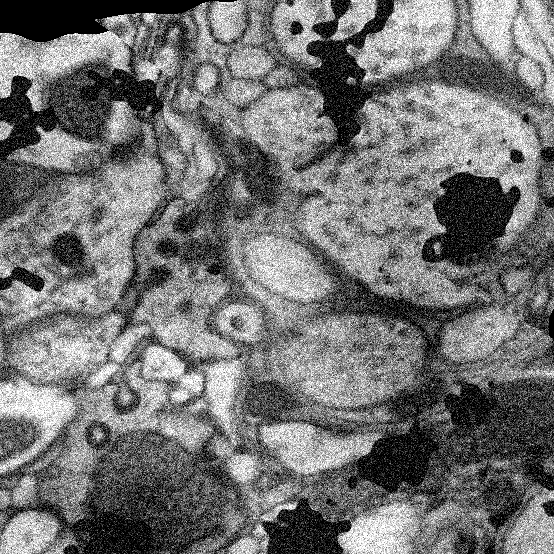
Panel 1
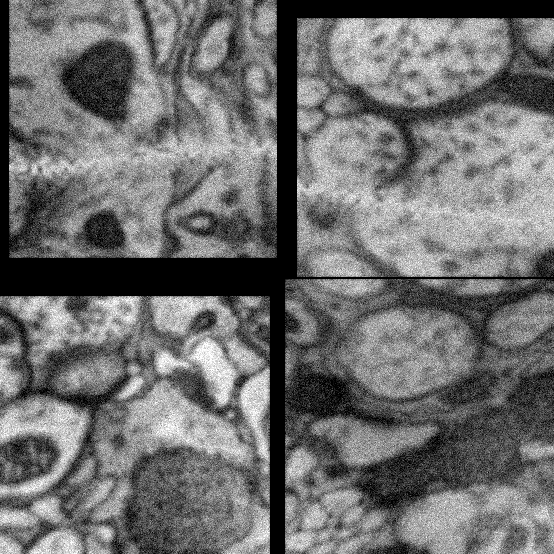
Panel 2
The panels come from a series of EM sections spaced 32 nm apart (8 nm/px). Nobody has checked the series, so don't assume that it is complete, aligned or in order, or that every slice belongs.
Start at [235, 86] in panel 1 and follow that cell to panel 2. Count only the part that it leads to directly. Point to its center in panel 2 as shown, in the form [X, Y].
[307, 121]

